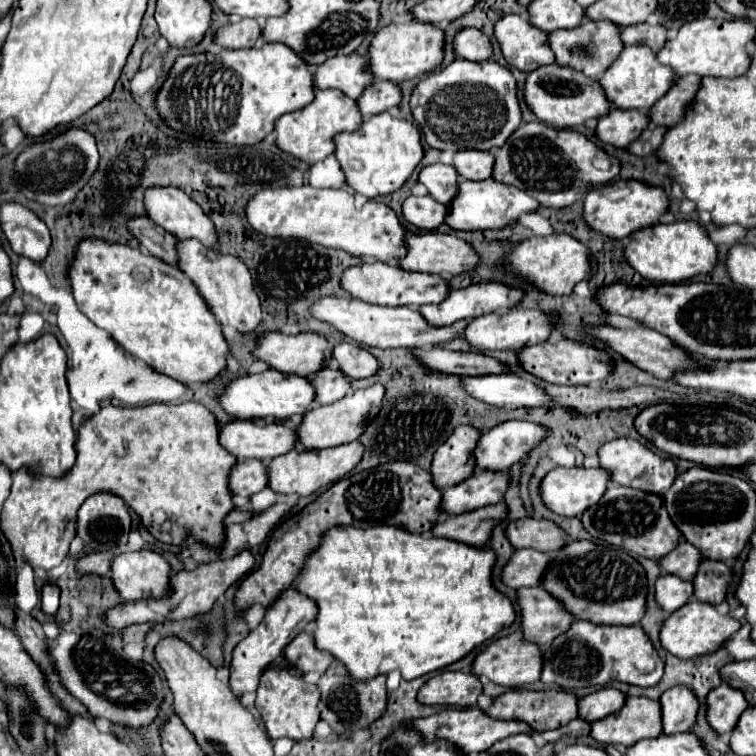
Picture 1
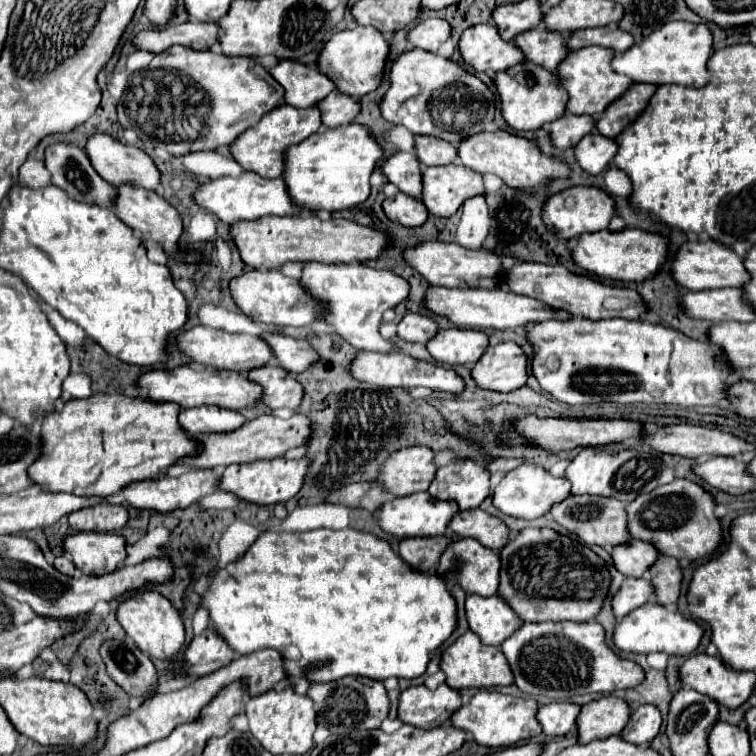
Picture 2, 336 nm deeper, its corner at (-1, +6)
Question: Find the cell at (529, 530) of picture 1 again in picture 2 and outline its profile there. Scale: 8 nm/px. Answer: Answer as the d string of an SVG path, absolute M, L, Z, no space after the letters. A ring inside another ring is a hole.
M481 508L459 512L449 520L449 534L469 536L479 540L489 550L501 550L509 542L509 528L495 516L483 512Z

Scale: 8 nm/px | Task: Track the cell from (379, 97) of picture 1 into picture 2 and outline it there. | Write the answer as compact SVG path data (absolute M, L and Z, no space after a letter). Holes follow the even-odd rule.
M337 90L327 94L327 98L323 98L321 102L317 102L317 108L321 110L321 122L327 128L339 128L351 124L361 110L355 98L349 98L347 94L341 94Z

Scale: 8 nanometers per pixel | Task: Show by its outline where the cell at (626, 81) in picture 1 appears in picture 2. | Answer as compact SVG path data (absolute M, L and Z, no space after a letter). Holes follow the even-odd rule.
M585 46L579 50L571 50L563 62L557 66L557 78L559 78L559 86L567 90L569 100L565 106L565 112L571 112L575 116L591 116L597 118L597 114L601 114L601 110L605 110L605 106L609 106L609 102L613 102L613 98L617 98L617 94L621 94L621 90L625 90L625 86L631 86L633 82L629 82L629 78L625 76L617 76L611 70L611 58L613 58L613 50L603 50L601 46Z

